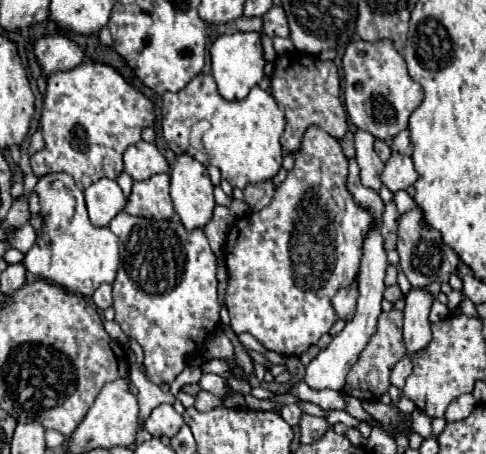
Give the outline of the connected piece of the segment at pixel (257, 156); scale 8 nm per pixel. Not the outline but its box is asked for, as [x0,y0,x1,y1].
[162,74,284,190]

